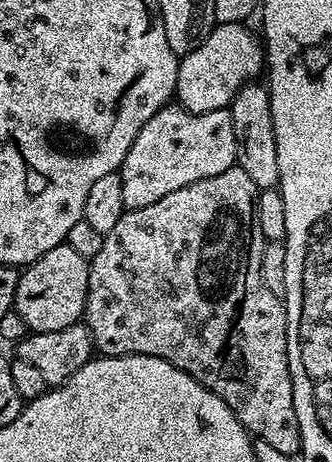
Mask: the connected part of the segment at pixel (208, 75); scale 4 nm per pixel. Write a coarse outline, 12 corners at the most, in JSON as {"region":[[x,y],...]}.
{"region":[[220,23],[181,55],[177,105],[225,110],[264,70],[243,23]]}

